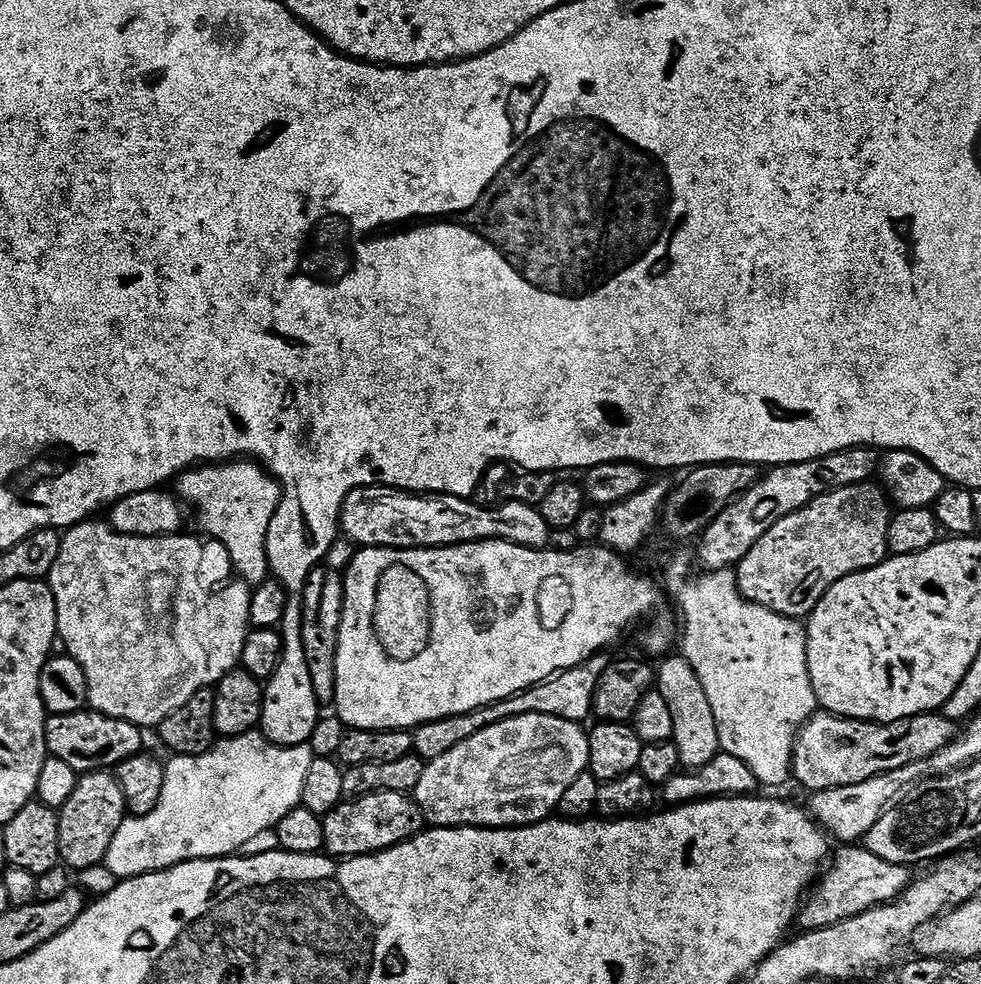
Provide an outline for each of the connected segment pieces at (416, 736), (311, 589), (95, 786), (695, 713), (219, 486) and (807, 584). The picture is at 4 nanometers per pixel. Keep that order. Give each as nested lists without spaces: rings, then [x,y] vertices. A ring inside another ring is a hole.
[[[593,658],[585,660],[576,668],[567,668],[565,672],[557,672],[548,680],[534,684],[524,692],[517,692],[509,700],[499,700],[497,704],[489,704],[487,708],[478,708],[475,712],[467,712],[461,716],[447,716],[441,720],[431,720],[412,732],[412,750],[421,760],[427,762],[434,758],[442,758],[446,750],[454,750],[466,738],[478,734],[486,726],[496,724],[500,720],[509,720],[511,716],[522,714],[546,714],[577,722],[584,722],[587,716],[593,715],[592,699],[594,686],[600,677],[601,661]]]
[[[317,566],[312,569],[300,604],[302,650],[306,650],[306,667],[310,669],[310,683],[321,705],[328,706],[336,698],[336,647],[344,609],[344,577],[335,568]]]
[[[111,771],[83,773],[74,786],[74,794],[66,798],[66,802],[58,810],[58,850],[63,867],[73,873],[84,872],[87,868],[100,868],[104,863],[106,854],[110,850],[110,842],[114,842],[114,834],[118,834],[118,826],[129,815],[126,798],[122,794],[122,786],[118,786],[115,775]]]
[[[680,654],[671,656],[664,658],[669,658],[669,660],[662,661],[660,668],[658,664],[658,671],[655,673],[654,680],[658,685],[662,698],[666,698],[666,706],[670,706],[670,714],[674,714],[674,734],[671,741],[678,746],[681,765],[685,769],[697,768],[698,766],[704,766],[706,762],[710,762],[710,758],[714,758],[716,753],[720,751],[718,726],[714,722],[714,710],[710,710],[710,702],[706,698],[706,690],[702,690],[702,682],[698,682],[698,674],[694,674],[690,662],[686,662],[683,655]]]
[[[237,458],[231,462],[193,466],[175,477],[175,484],[175,495],[185,505],[196,507],[208,531],[205,533],[226,546],[235,575],[249,586],[263,584],[269,579],[266,538],[270,522],[280,505],[280,481],[259,463]]]
[[[876,482],[851,484],[824,492],[806,506],[786,514],[786,518],[774,522],[774,526],[770,526],[770,530],[766,530],[766,534],[754,542],[751,550],[735,565],[736,585],[746,599],[758,606],[766,606],[783,616],[807,617],[824,597],[826,590],[834,586],[834,582],[889,559],[888,531],[892,514],[890,501],[883,487]]]

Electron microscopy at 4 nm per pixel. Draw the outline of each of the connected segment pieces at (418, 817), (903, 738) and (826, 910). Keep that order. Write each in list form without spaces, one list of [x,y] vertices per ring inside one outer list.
[[[371,792],[365,796],[345,799],[333,812],[323,817],[323,851],[333,858],[370,856],[393,848],[395,844],[405,844],[425,831],[424,812],[416,805],[415,799],[407,792]]]
[[[820,710],[796,733],[796,745],[792,748],[792,775],[795,783],[808,788],[809,793],[850,786],[866,782],[866,778],[874,778],[883,772],[893,772],[907,764],[926,760],[955,740],[957,735],[957,721],[948,720],[939,711],[923,712],[920,716],[902,718],[889,724],[874,724],[871,720],[848,720],[845,716],[833,716],[831,712]]]
[[[840,846],[837,849],[832,869],[819,877],[818,883],[811,889],[803,905],[802,920],[804,916],[805,922],[808,923],[805,925],[809,929],[825,928],[875,908],[877,904],[891,903],[904,893],[910,883],[909,869],[903,864],[886,862],[870,854],[863,846]]]

